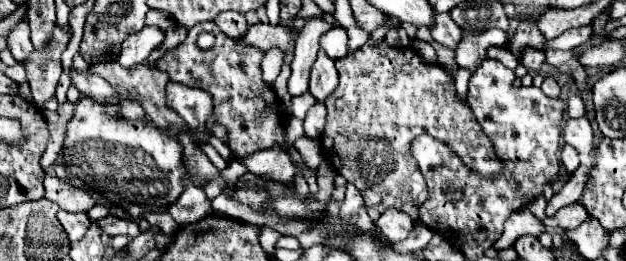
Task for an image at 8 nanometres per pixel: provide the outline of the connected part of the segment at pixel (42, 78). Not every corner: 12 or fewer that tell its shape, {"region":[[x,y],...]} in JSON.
{"region":[[55,28],[49,52],[23,64],[35,104],[55,98],[69,34]]}

